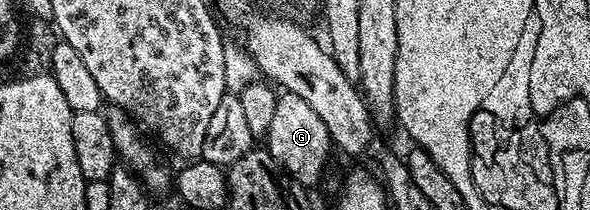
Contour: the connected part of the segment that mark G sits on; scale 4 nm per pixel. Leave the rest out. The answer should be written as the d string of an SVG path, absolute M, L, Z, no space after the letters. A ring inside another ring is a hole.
M285 92L278 95L264 141L271 157L306 189L310 189L319 181L333 148L326 123L298 95Z

